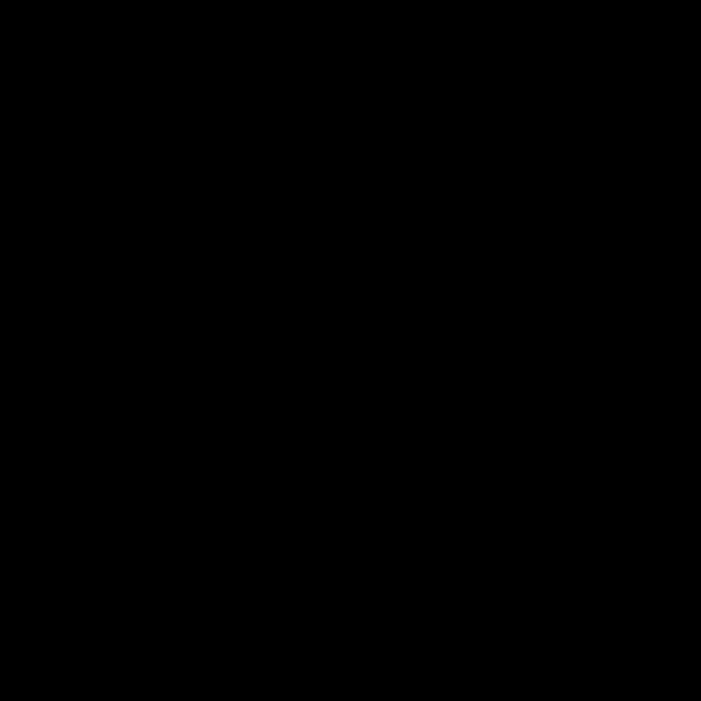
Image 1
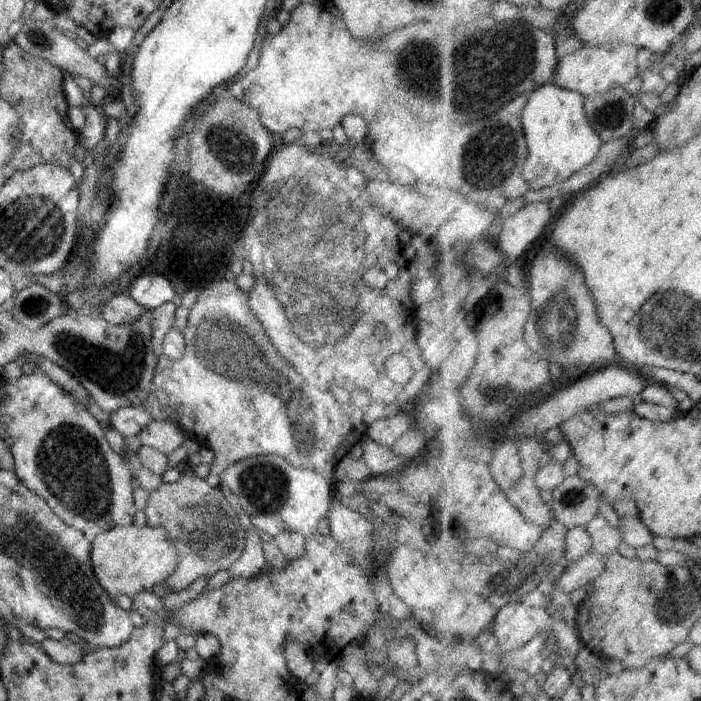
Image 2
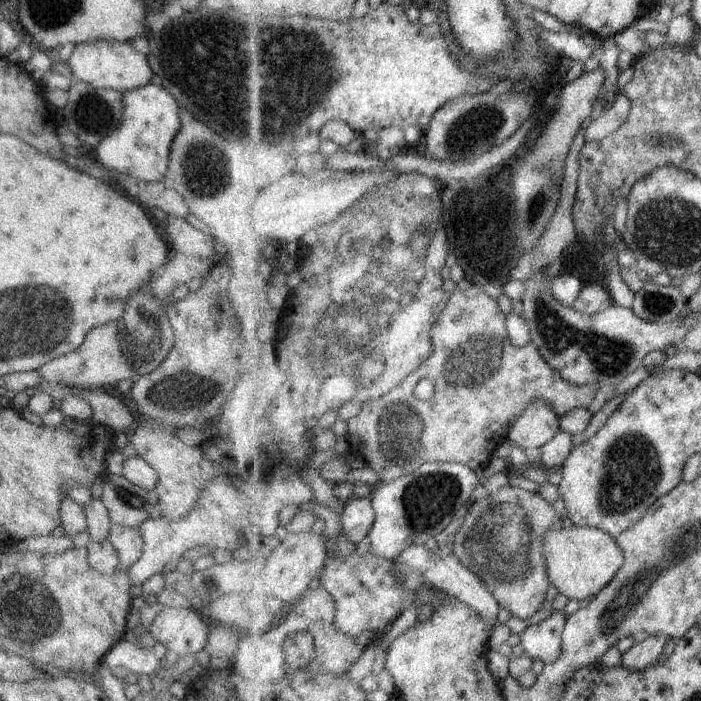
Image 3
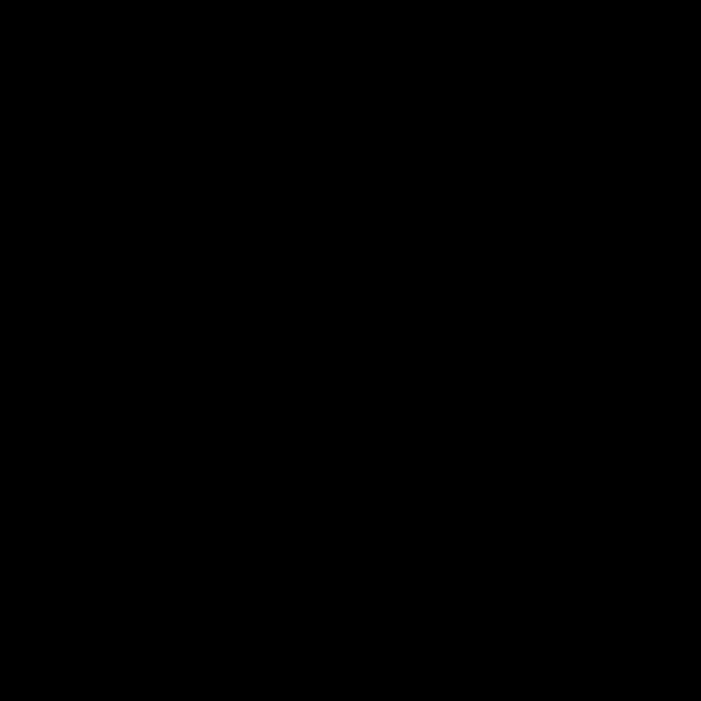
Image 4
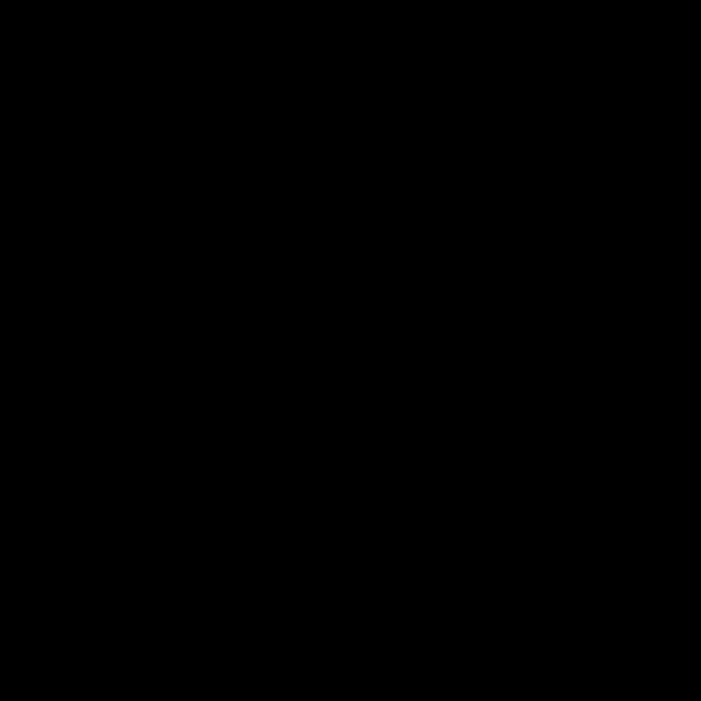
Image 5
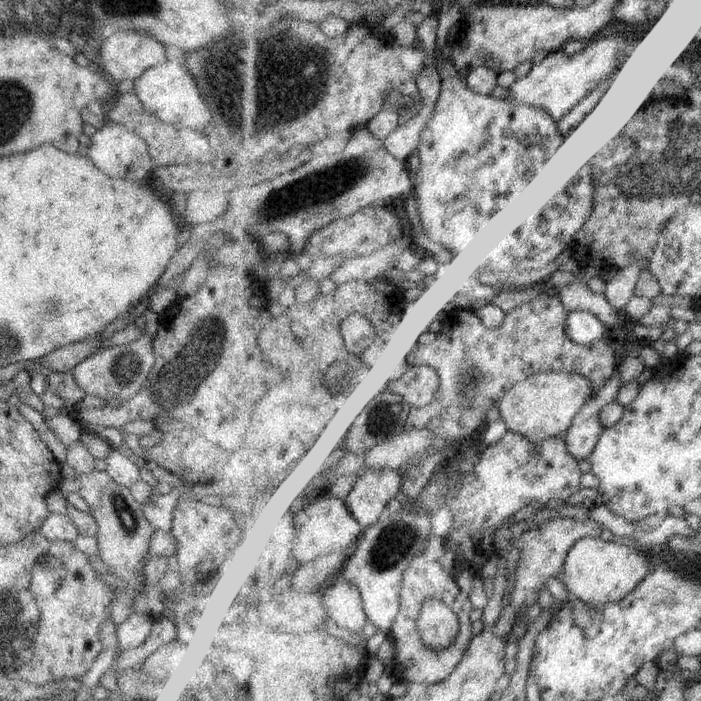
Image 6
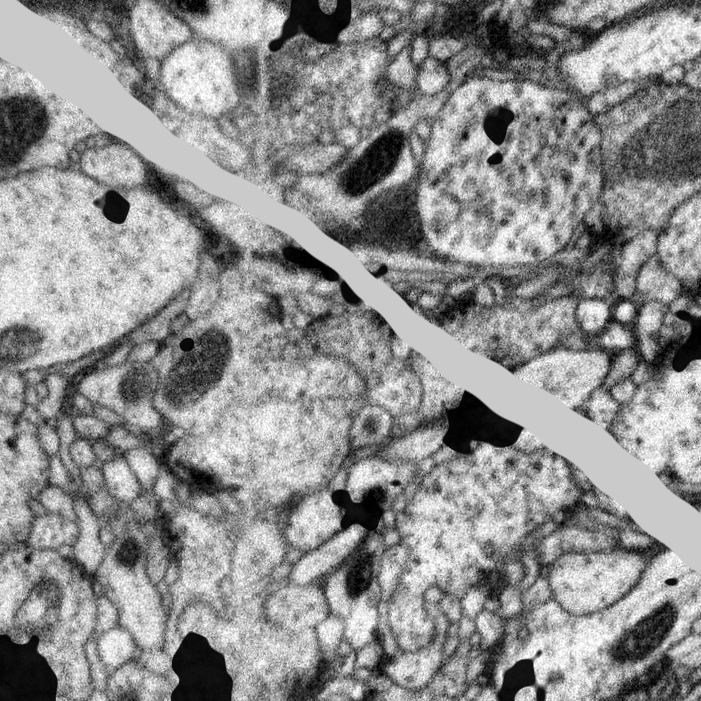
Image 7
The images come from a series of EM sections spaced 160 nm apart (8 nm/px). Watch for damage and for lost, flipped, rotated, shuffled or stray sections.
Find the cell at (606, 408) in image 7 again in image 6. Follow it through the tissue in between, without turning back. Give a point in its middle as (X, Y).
(586, 431)

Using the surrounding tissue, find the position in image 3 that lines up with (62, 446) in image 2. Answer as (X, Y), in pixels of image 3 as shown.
(638, 446)

